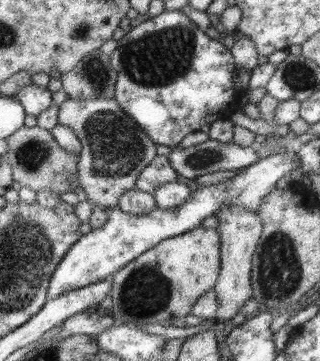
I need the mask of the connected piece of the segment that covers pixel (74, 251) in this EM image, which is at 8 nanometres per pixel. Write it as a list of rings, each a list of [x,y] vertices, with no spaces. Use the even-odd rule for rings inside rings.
[[[298,152],[271,154],[258,160],[256,164],[242,169],[230,180],[212,186],[201,186],[198,190],[192,191],[184,204],[173,209],[162,209],[157,206],[150,213],[131,215],[118,206],[102,208],[108,214],[108,221],[102,227],[82,235],[66,252],[66,256],[60,260],[60,264],[56,266],[50,277],[48,298],[54,299],[64,293],[96,284],[100,280],[111,279],[112,274],[118,272],[130,260],[138,258],[140,254],[154,248],[162,240],[190,232],[202,224],[202,220],[214,216],[224,206],[242,206],[250,212],[257,212],[262,200],[276,189],[278,181],[285,175],[291,174],[291,170],[296,167],[301,167]]]

